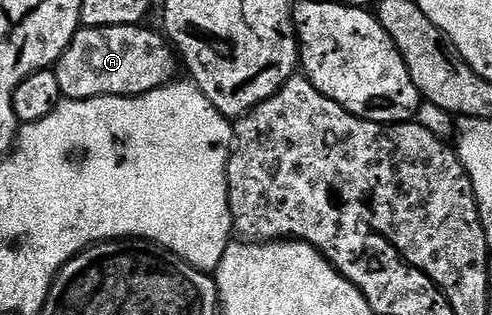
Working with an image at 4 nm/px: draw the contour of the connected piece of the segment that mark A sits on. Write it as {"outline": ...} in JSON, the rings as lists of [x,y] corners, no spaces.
{"outline":[[[115,25],[114,27],[82,26],[69,42],[69,48],[63,52],[55,64],[57,80],[62,96],[71,99],[98,99],[118,95],[132,99],[135,95],[146,95],[178,78],[179,56],[172,43],[160,30],[152,31],[146,25]]]}

